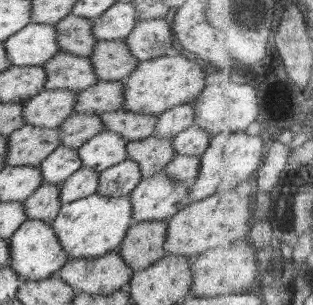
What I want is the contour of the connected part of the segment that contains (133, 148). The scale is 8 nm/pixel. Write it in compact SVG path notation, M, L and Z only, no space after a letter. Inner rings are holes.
M155 135L130 141L126 145L126 150L128 159L137 162L141 175L145 178L159 173L177 155L171 138L161 138Z

